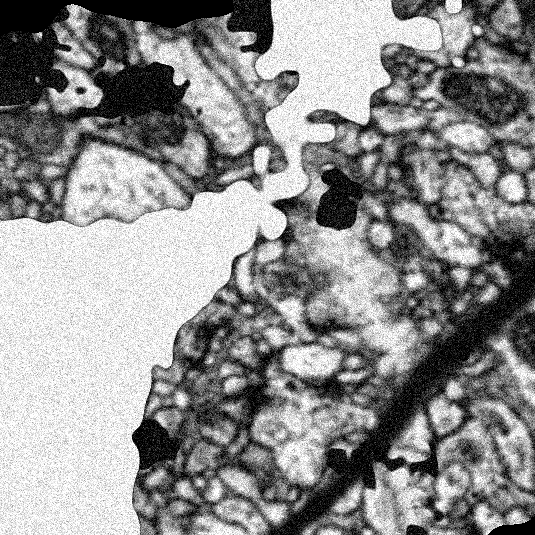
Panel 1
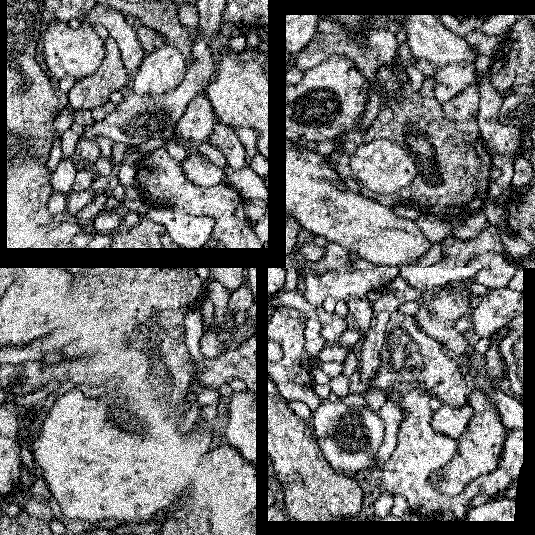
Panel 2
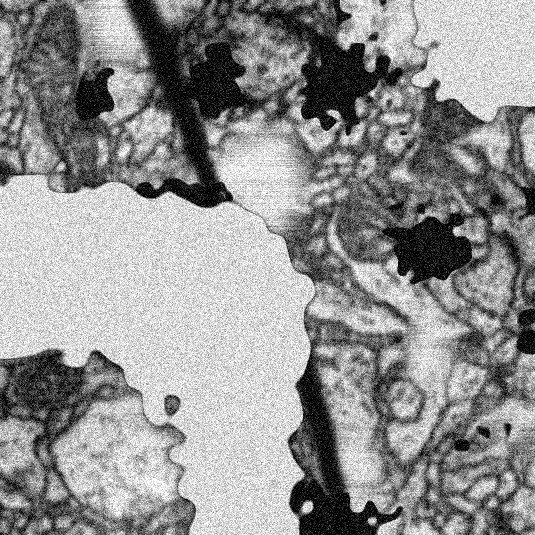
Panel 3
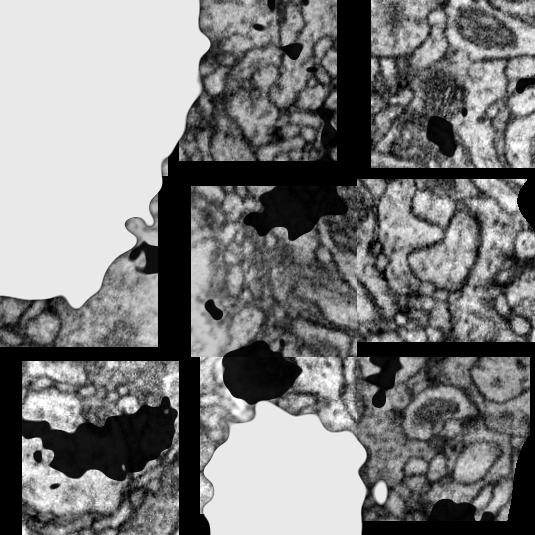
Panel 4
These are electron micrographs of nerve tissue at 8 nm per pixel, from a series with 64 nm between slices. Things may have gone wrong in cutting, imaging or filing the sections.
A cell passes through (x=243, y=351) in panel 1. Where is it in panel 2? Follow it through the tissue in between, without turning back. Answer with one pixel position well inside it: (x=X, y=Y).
(x=210, y=346)

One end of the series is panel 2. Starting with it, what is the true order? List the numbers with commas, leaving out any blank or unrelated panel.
2, 4, 3, 1

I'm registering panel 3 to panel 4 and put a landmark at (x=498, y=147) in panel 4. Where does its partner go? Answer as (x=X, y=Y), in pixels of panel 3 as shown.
(x=519, y=151)

